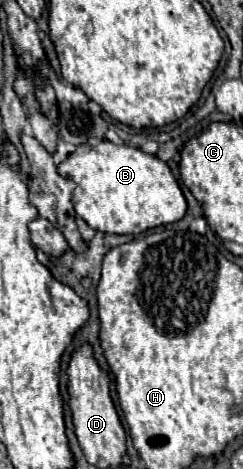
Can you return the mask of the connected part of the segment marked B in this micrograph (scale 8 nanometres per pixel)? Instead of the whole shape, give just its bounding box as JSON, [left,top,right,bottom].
[58,141,186,235]

